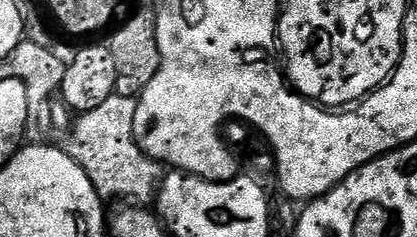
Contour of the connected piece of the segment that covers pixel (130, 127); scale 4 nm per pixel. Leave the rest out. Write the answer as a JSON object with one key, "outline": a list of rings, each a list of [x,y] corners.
{"outline":[[[115,93],[112,96],[108,96],[108,100],[104,100],[104,104],[100,104],[100,108],[92,108],[91,110],[79,113],[76,121],[72,126],[72,135],[74,134],[74,148],[72,148],[72,155],[75,161],[78,162],[80,168],[87,173],[88,179],[95,186],[96,192],[103,200],[109,200],[109,198],[122,198],[118,200],[125,200],[130,204],[150,204],[155,201],[158,187],[161,186],[164,177],[164,167],[161,162],[157,162],[154,158],[149,158],[145,152],[140,148],[140,144],[136,140],[136,132],[134,131],[134,125],[136,124],[136,108],[138,107],[137,98],[129,98],[128,96],[120,96]]]}

